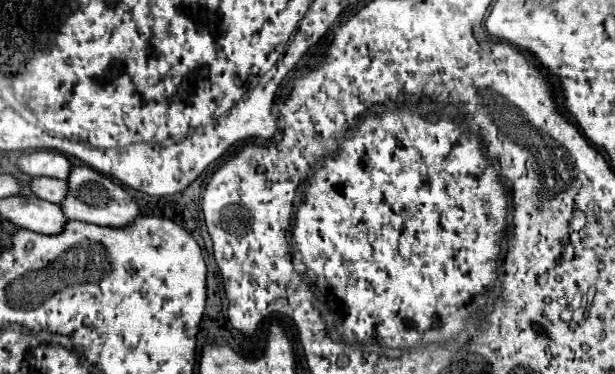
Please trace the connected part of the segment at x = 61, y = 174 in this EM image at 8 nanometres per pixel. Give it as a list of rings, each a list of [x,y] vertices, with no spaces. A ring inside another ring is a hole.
[[[36,150],[36,152],[26,152],[18,158],[16,164],[24,174],[28,176],[50,176],[50,178],[60,178],[66,180],[70,174],[70,162],[64,154],[54,152],[54,150]]]

